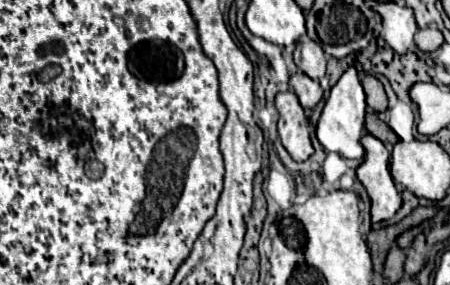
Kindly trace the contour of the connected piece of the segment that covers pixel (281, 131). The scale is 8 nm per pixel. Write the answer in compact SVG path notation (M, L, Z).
M294 91L278 93L276 109L280 113L278 135L280 135L284 149L290 153L290 157L294 161L306 161L314 153L314 147L310 141L306 115L304 115L304 109L302 109L296 93Z

